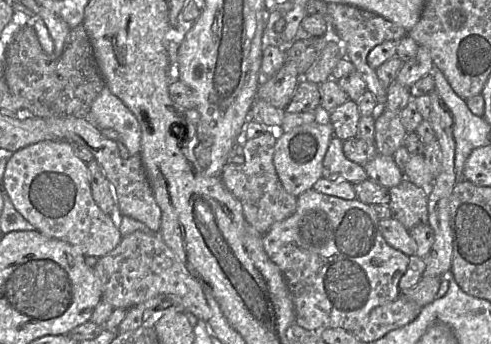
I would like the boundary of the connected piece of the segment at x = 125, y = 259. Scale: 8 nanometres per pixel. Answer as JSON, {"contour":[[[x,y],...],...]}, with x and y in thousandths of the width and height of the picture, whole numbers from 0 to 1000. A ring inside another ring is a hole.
{"contour":[[[277,672],[251,689],[234,724],[200,753],[193,794],[204,817],[208,872],[220,878],[232,898],[263,901],[316,860],[348,855],[367,866],[377,904],[393,910],[407,930],[422,933],[430,922],[430,898],[407,826],[377,785],[324,677],[299,680]]]}

